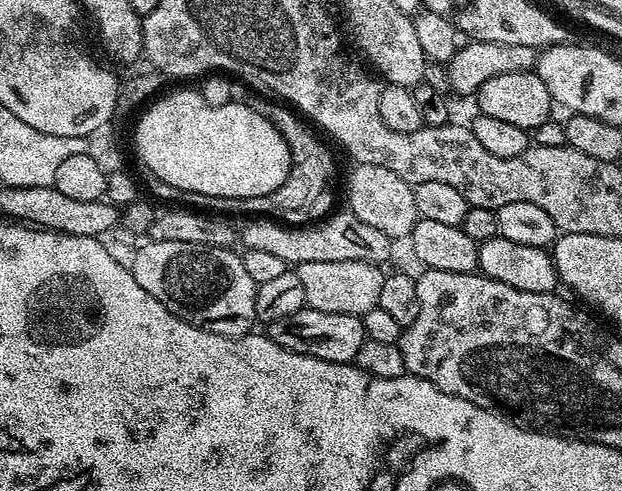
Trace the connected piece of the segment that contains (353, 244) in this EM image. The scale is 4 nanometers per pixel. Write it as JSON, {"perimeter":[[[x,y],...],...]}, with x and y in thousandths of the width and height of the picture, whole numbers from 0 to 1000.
{"perimeter":[[[543,426],[523,446],[497,458],[461,458],[432,442],[415,442],[395,464],[387,464],[386,495],[391,505],[420,507],[450,523],[463,540],[477,540],[489,532],[592,532],[619,538],[627,523],[629,489],[611,466],[598,466],[579,450],[559,426]]]}

